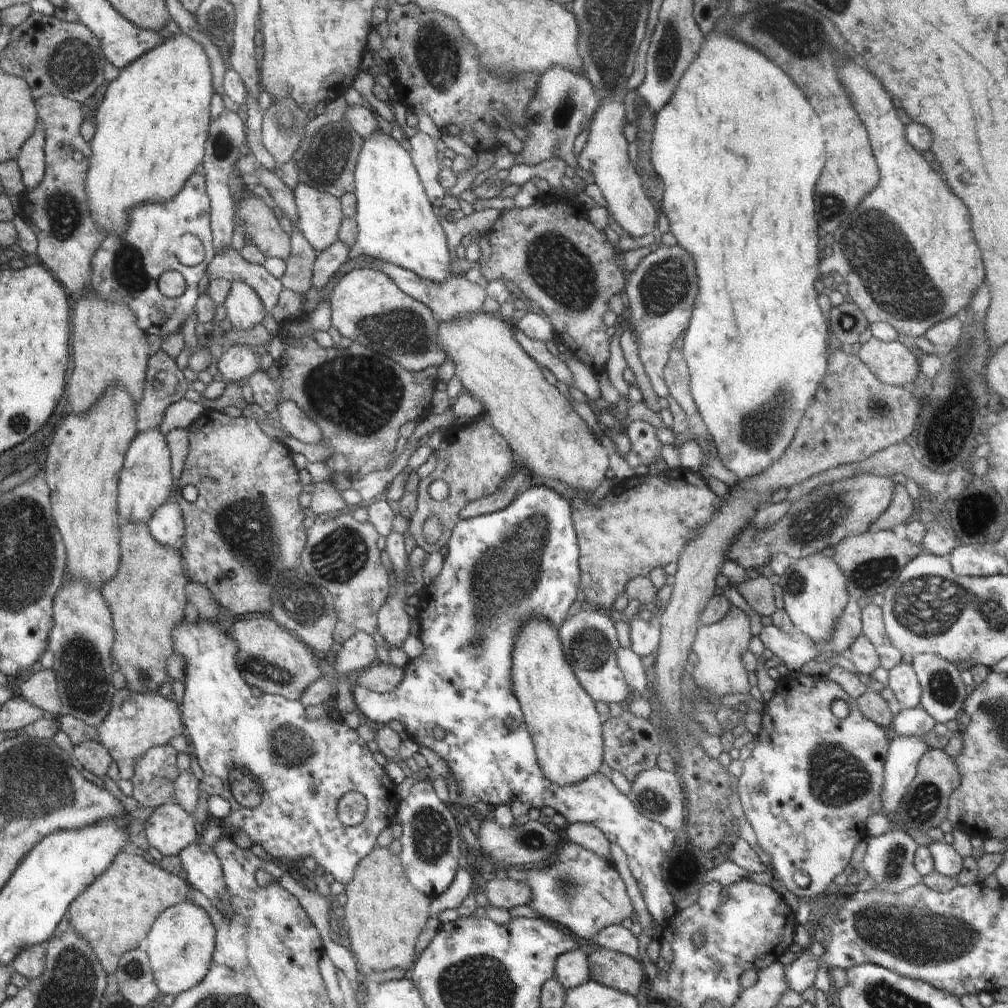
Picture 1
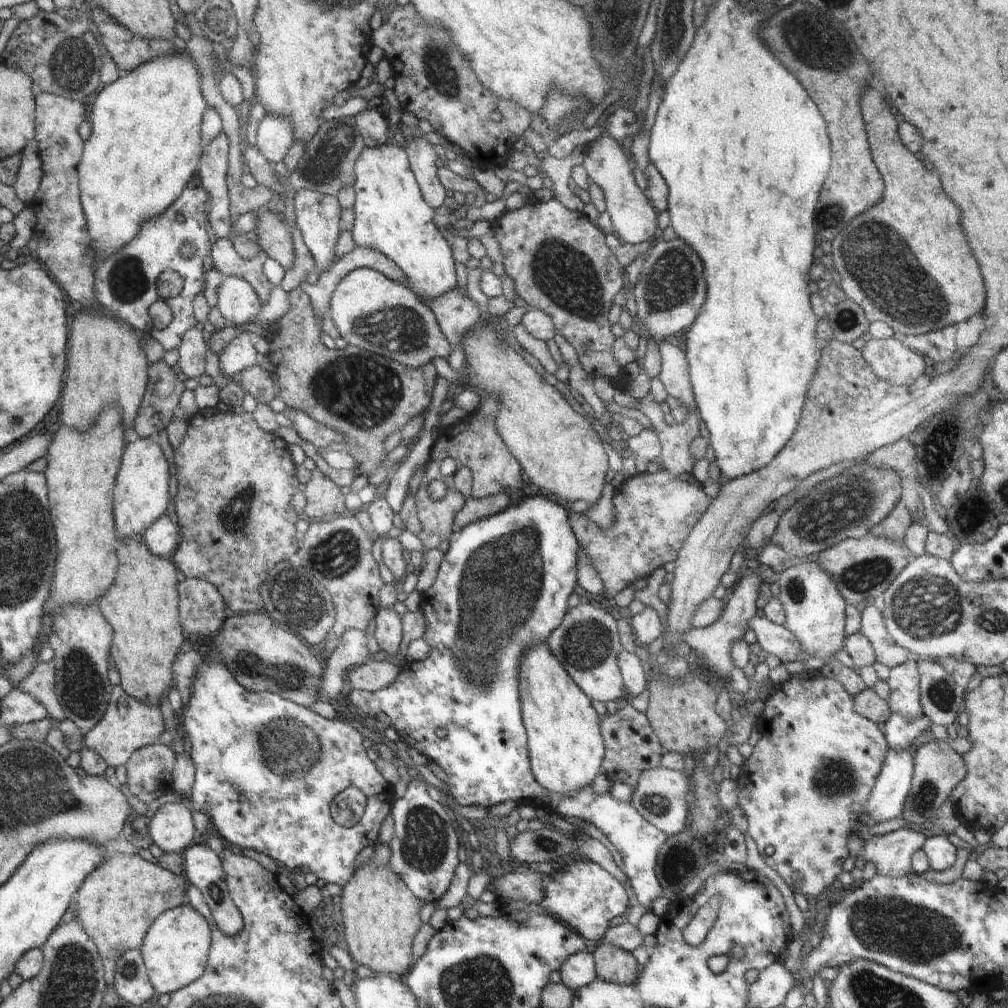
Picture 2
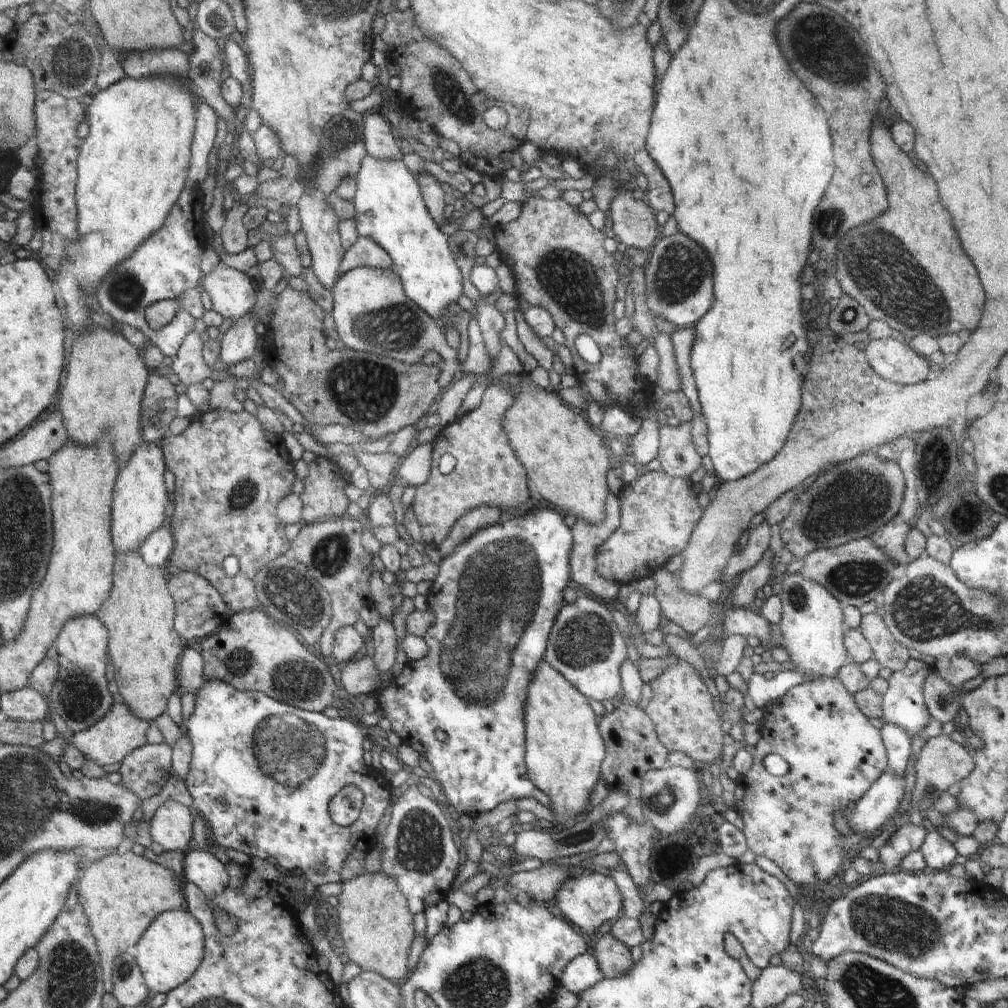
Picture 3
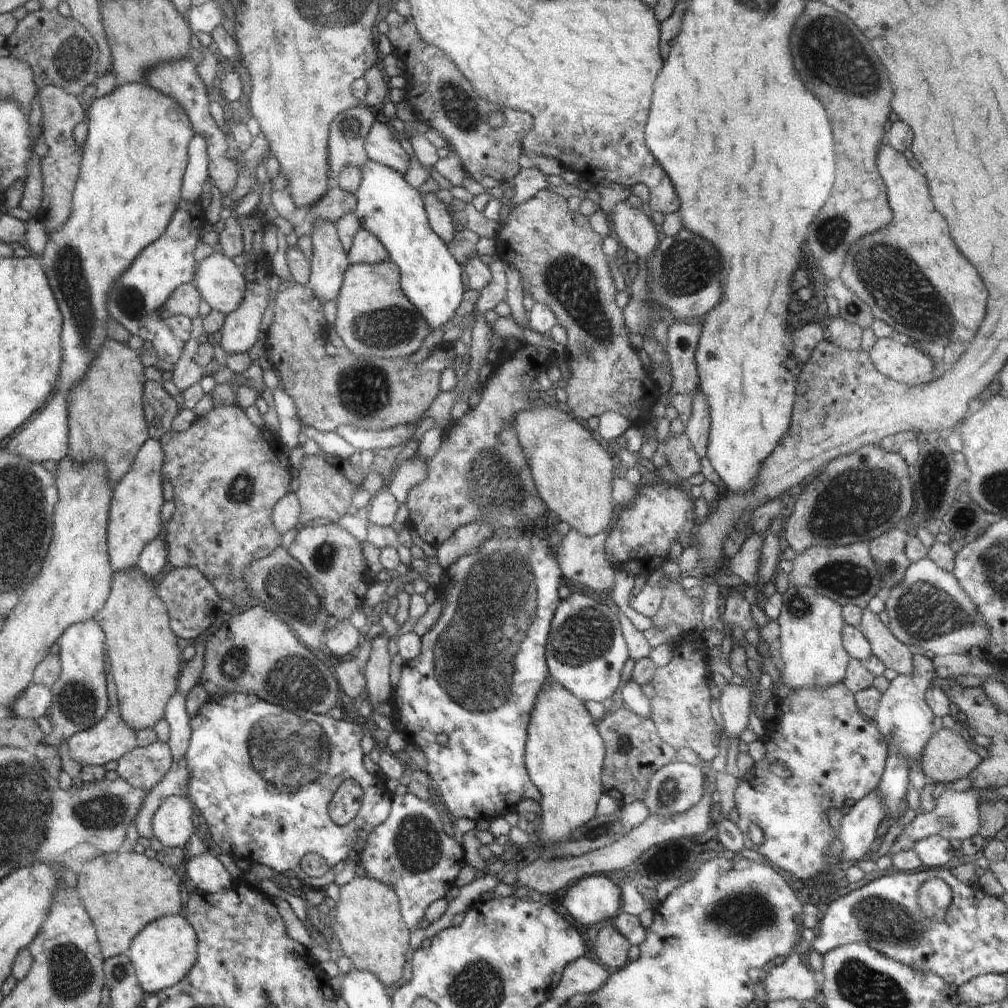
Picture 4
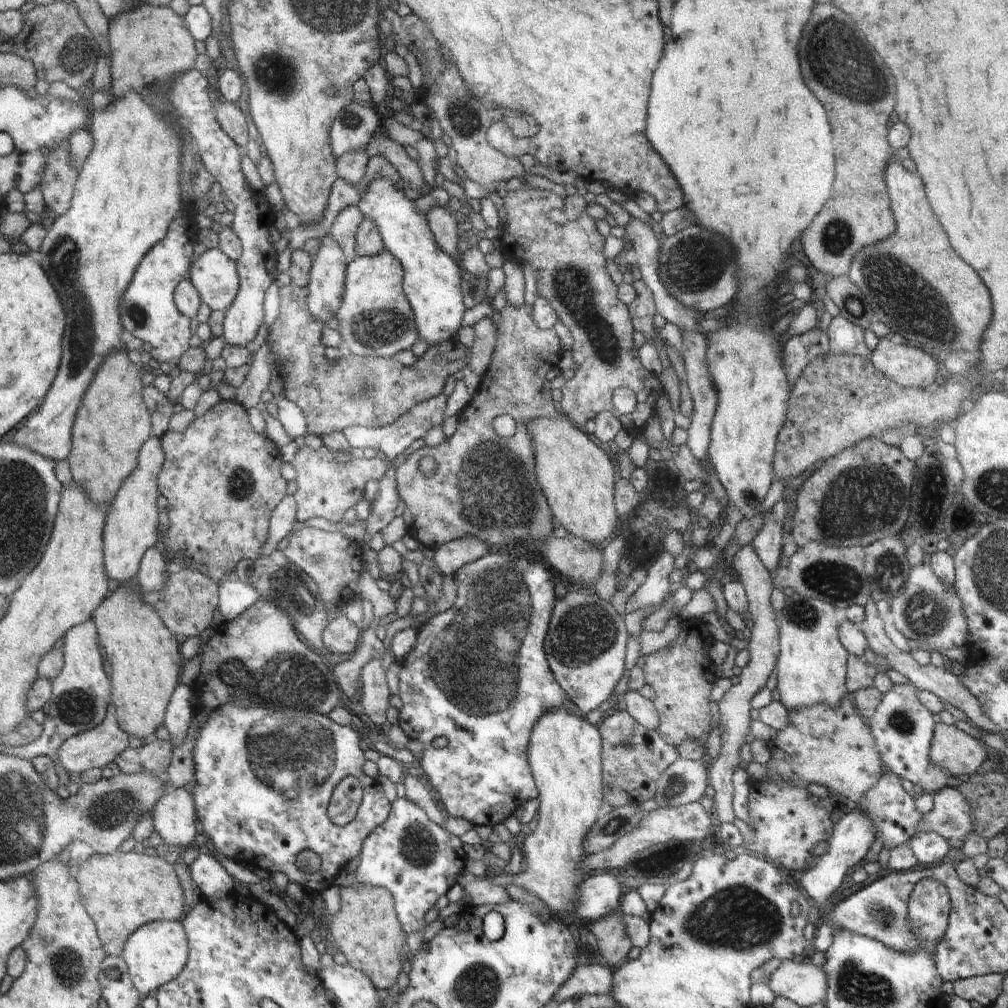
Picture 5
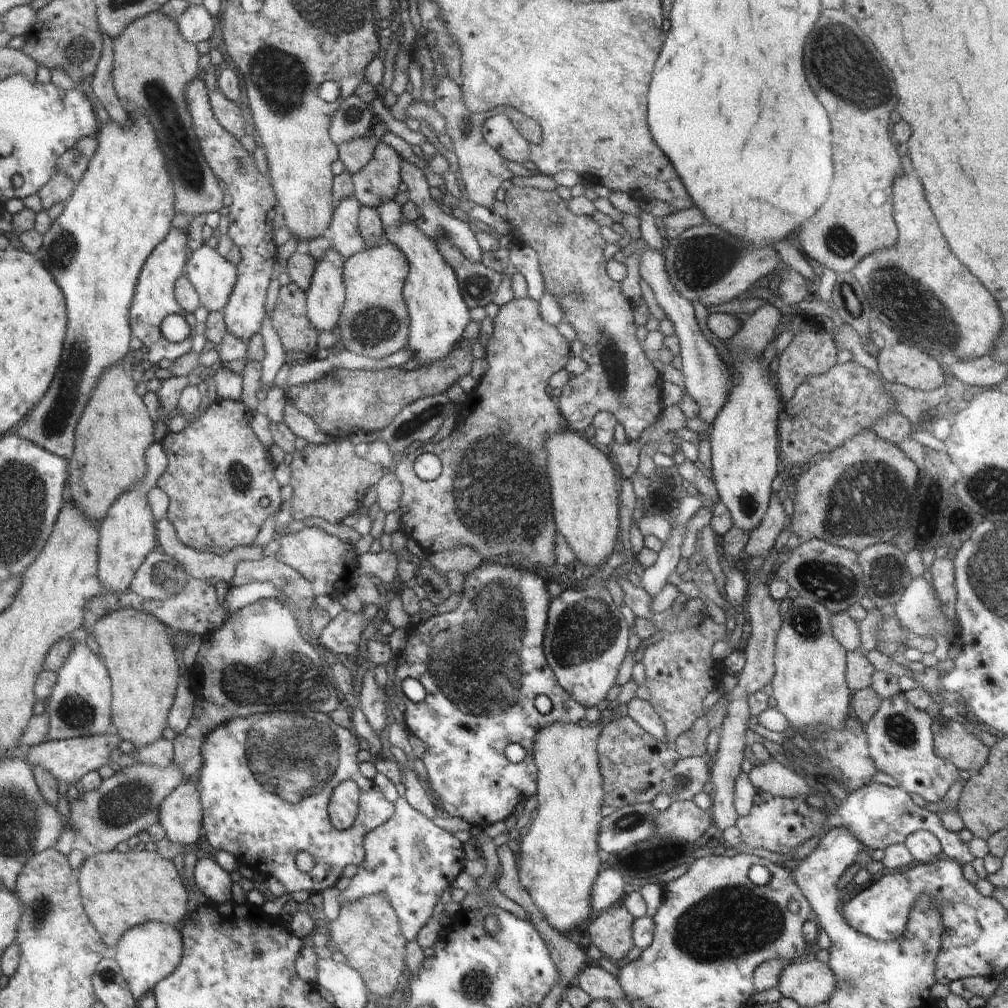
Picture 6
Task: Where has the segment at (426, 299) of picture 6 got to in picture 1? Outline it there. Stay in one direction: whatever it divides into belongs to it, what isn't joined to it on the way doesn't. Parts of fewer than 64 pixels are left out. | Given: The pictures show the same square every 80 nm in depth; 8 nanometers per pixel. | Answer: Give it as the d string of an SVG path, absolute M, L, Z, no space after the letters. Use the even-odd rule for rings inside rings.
M376 129L363 143L353 172L357 211L355 223L357 228L356 242L349 250L350 260L366 256L399 267L411 270L418 276L439 283L449 280L450 276L450 250L446 244L444 230L434 216L432 204L428 202L425 185L417 173L416 164L392 136L380 129Z

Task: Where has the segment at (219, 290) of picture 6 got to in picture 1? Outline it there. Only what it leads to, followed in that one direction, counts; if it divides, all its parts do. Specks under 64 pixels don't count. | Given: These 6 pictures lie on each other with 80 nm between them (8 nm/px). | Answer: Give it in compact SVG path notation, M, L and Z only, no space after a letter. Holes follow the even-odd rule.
M234 282L223 303L233 330L247 331L264 320L264 305L258 294L246 283Z

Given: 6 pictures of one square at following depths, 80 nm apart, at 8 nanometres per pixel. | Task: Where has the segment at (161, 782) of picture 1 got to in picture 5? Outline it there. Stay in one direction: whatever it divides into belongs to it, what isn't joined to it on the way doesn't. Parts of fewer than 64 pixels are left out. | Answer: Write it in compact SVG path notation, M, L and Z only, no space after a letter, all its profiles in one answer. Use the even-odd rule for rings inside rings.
M155 739L139 748L128 748L116 758L116 764L125 775L147 773L164 777L173 755L170 741Z

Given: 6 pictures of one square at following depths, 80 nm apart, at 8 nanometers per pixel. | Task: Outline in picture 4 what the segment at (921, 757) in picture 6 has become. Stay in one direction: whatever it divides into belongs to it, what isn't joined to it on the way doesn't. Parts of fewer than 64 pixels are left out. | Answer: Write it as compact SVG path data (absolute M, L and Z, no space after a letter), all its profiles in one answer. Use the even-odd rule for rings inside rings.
M923 652L913 656L913 673L899 674L889 681L889 687L883 692L877 706L877 713L873 720L878 732L883 734L887 746L894 743L901 748L910 765L918 759L921 767L921 754L926 743L936 730L932 725L933 712L925 699L926 689L935 678L935 668L931 656Z

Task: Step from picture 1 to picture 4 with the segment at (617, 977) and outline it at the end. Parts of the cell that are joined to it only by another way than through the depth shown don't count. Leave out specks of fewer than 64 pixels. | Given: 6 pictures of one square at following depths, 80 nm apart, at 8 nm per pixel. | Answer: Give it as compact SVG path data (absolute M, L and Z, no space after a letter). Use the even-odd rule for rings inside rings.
M612 923L600 925L598 936L593 942L594 950L602 965L610 972L622 969L628 964L626 960L631 945L628 941Z

